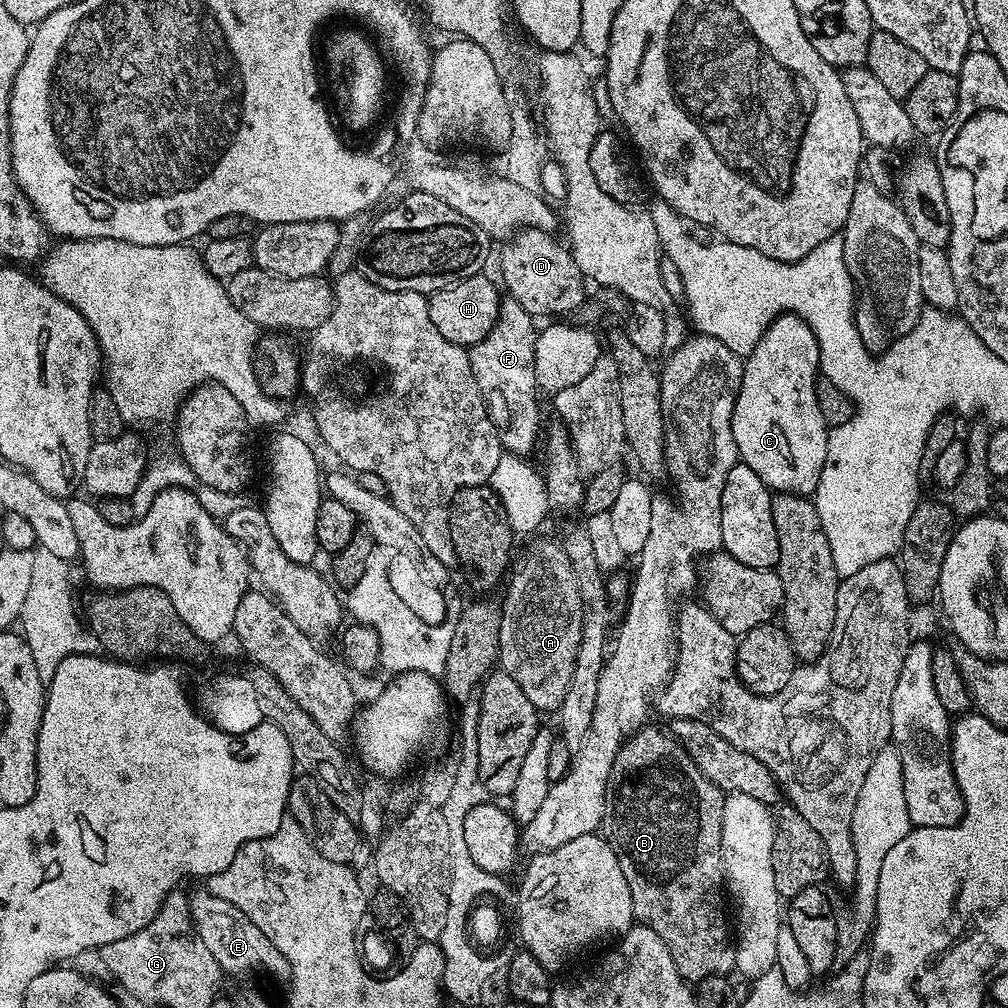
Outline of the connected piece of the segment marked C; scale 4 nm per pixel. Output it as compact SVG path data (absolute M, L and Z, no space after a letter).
M795 314L776 317L764 331L764 337L744 360L744 373L734 402L732 429L739 463L750 466L758 478L773 493L793 492L811 497L818 486L818 478L826 462L829 427L818 410L816 382L820 367L820 347L814 330L804 319Z

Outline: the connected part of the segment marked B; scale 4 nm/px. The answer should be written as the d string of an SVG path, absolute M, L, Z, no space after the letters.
M645 726L631 733L624 745L618 750L618 758L614 758L614 770L608 779L608 801L604 811L602 835L618 858L618 866L622 866L622 875L626 877L626 886L630 886L630 902L636 924L645 924L670 950L670 958L674 958L674 966L678 966L678 974L689 982L699 982L711 976L728 976L736 967L736 949L730 935L730 920L724 917L724 900L726 904L726 877L724 874L724 855L722 854L722 810L726 793L714 782L707 780L698 770L690 754L681 746L680 741L671 731Z

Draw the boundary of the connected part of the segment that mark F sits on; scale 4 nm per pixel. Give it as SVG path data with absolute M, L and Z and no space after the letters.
M504 298L500 302L500 316L490 334L486 334L482 342L471 345L468 352L478 390L482 390L484 405L500 436L503 451L514 456L527 457L536 439L542 436L534 370L537 335L538 324L533 316L522 310L516 300Z

